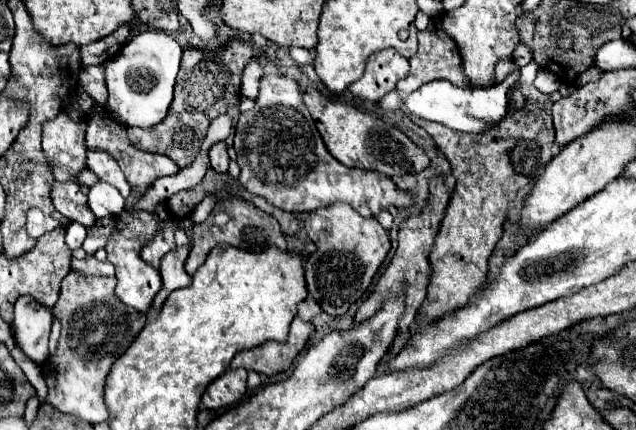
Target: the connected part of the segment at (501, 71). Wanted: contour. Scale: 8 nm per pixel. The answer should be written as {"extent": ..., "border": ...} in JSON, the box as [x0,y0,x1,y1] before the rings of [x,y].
{"extent":[494,63,518,85],"border":[[[496,63],[496,77],[494,77],[494,85],[502,83],[510,73],[514,73],[518,67],[516,63]]]}

